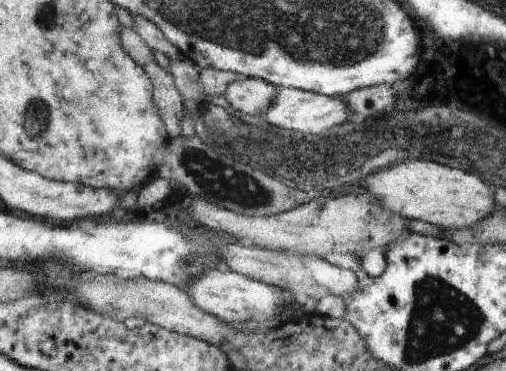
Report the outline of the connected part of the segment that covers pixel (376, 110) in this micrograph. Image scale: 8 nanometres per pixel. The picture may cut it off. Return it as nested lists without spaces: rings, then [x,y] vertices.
[[[376,85],[358,89],[347,96],[340,96],[340,99],[356,117],[366,119],[386,113],[394,103],[394,92],[390,85]]]

